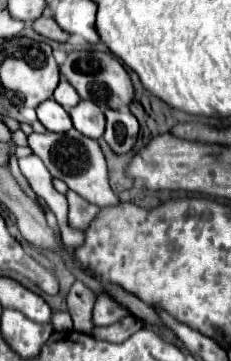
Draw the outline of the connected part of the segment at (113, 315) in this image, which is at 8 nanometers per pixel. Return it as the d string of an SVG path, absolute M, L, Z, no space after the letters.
M97 296L97 302L95 302L95 308L93 308L93 324L95 326L109 326L113 322L117 322L119 318L127 316L129 312L125 312L121 306L117 306L111 298L107 296Z

